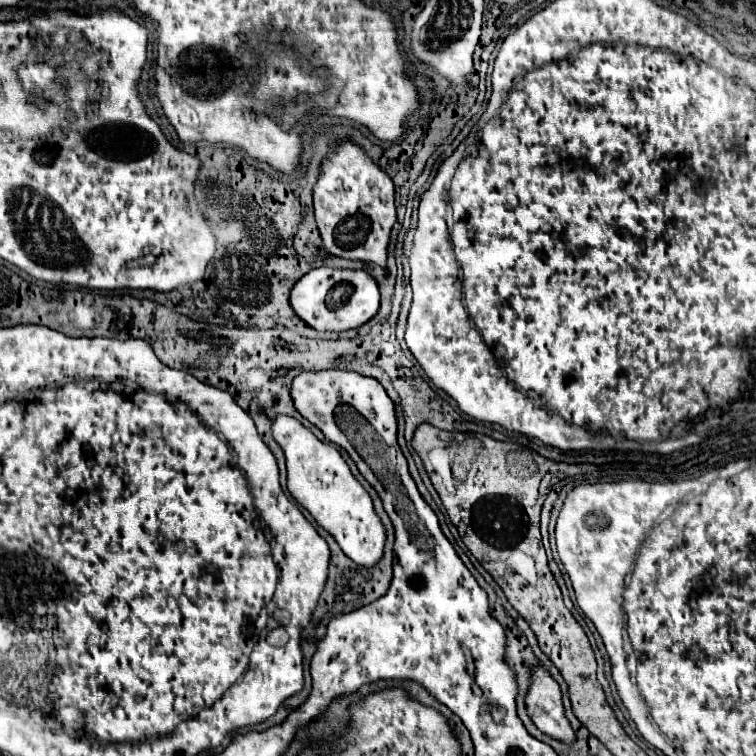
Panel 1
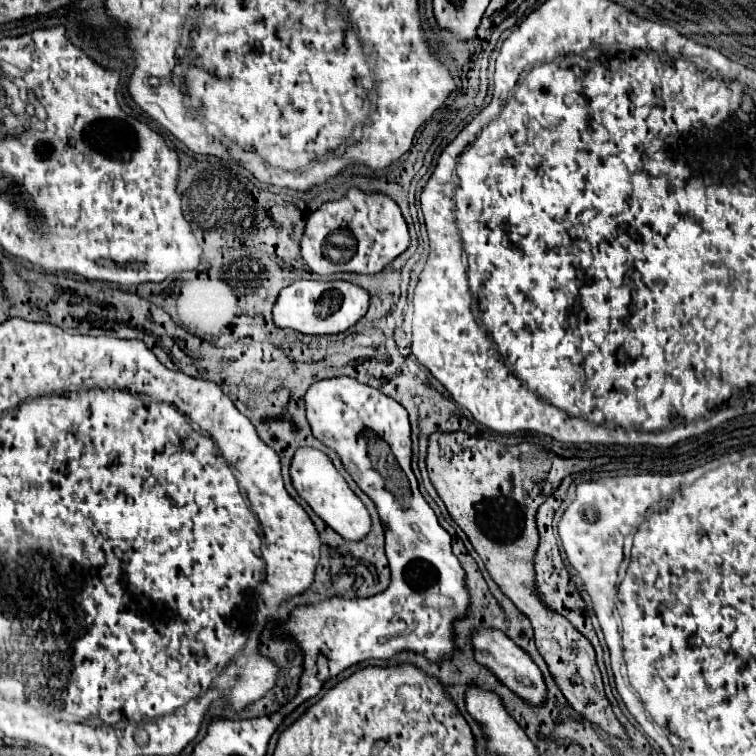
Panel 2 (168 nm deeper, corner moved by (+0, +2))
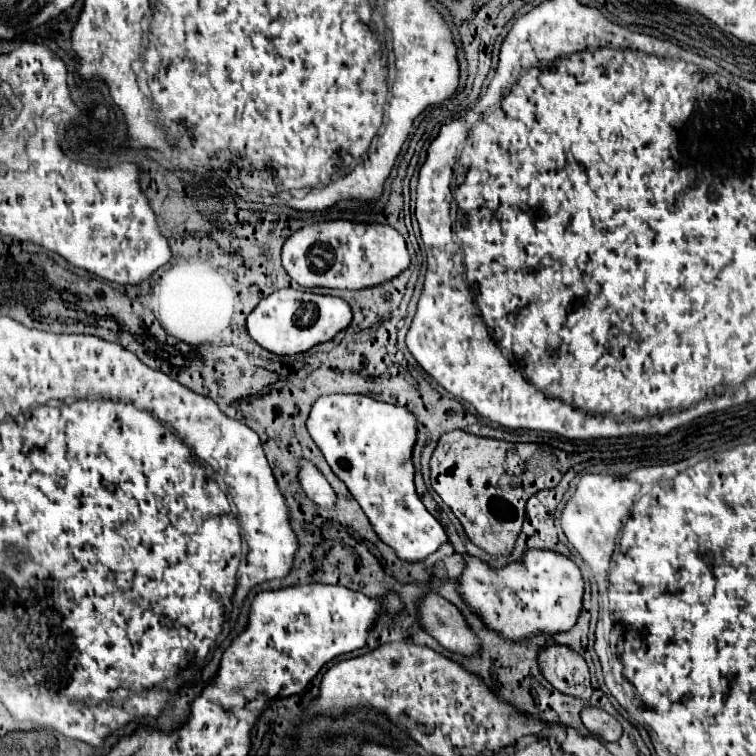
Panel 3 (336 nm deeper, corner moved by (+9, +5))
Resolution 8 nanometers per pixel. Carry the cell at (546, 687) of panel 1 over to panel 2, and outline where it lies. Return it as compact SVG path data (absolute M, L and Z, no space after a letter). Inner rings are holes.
M481 628L475 638L473 638L473 646L475 646L475 658L479 664L487 666L507 688L511 688L519 698L523 698L525 702L531 702L531 706L543 706L545 698L547 698L547 686L543 682L543 674L539 670L539 666L531 660L531 656L519 648L509 636L505 636L499 630L485 630Z

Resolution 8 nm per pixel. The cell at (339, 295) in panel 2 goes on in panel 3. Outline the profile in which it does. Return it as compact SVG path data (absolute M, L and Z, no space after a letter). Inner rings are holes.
M280 289L264 297L246 319L248 335L266 351L274 355L296 355L314 345L332 341L352 321L348 303L332 295L314 295L302 289Z

